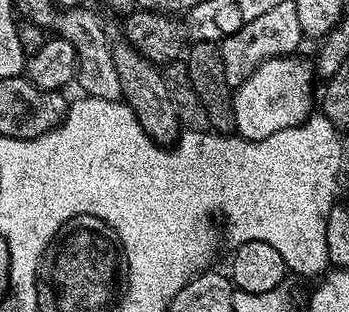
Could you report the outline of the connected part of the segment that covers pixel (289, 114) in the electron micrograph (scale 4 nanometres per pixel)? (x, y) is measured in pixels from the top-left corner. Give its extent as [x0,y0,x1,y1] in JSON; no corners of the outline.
[233,56,315,142]

